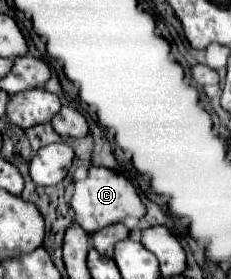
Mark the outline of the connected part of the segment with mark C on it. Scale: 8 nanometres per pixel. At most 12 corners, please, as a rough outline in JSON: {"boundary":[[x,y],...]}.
{"boundary":[[104,166],[74,184],[70,206],[88,234],[142,218],[136,188]]}

